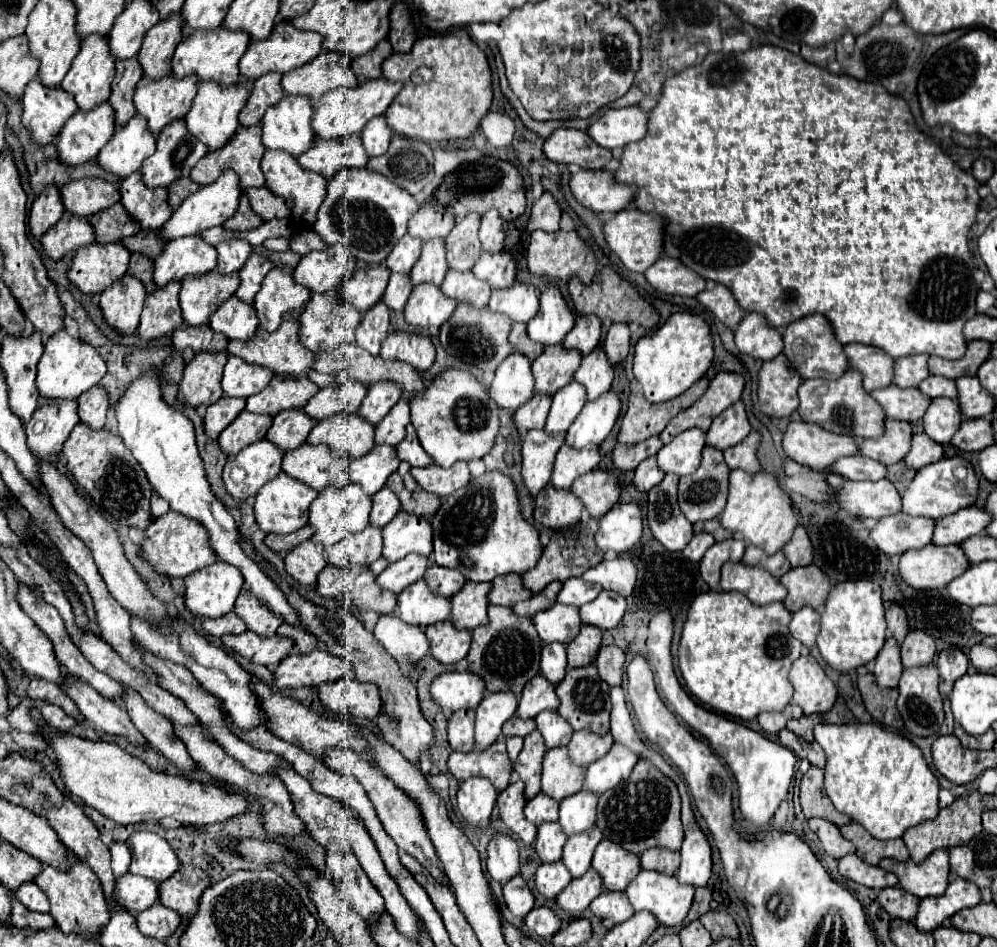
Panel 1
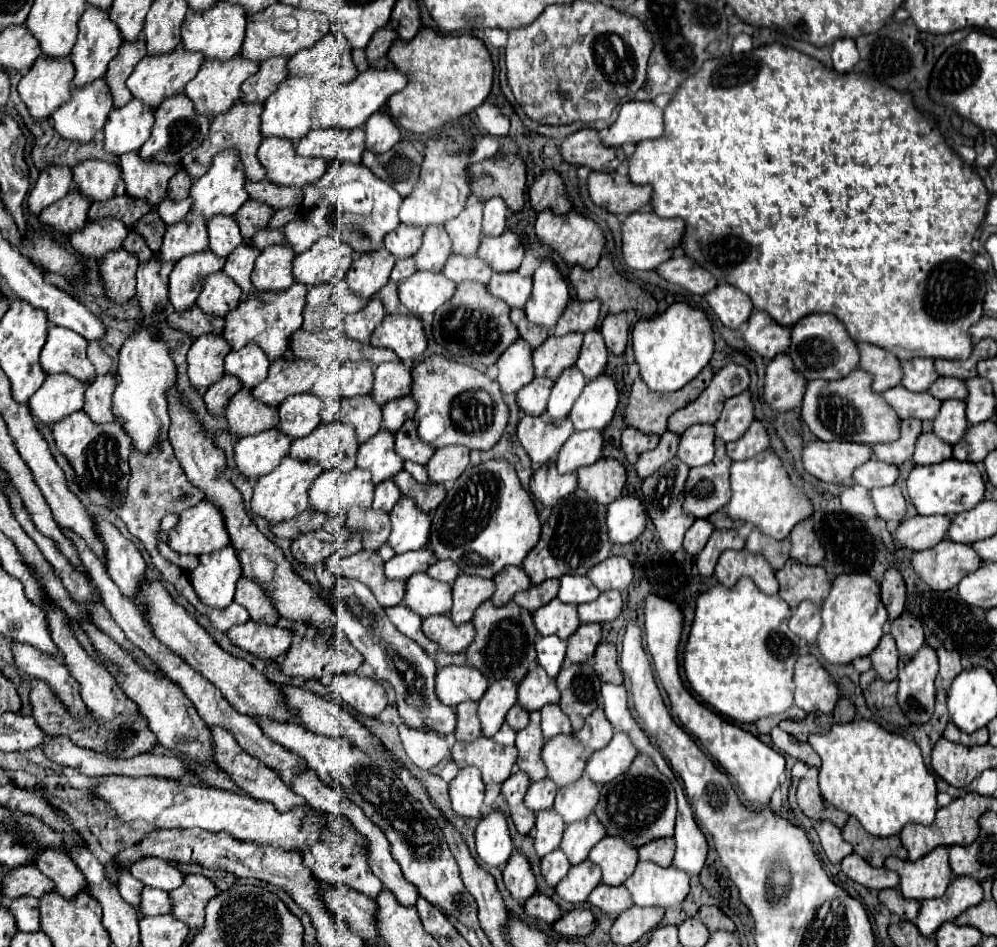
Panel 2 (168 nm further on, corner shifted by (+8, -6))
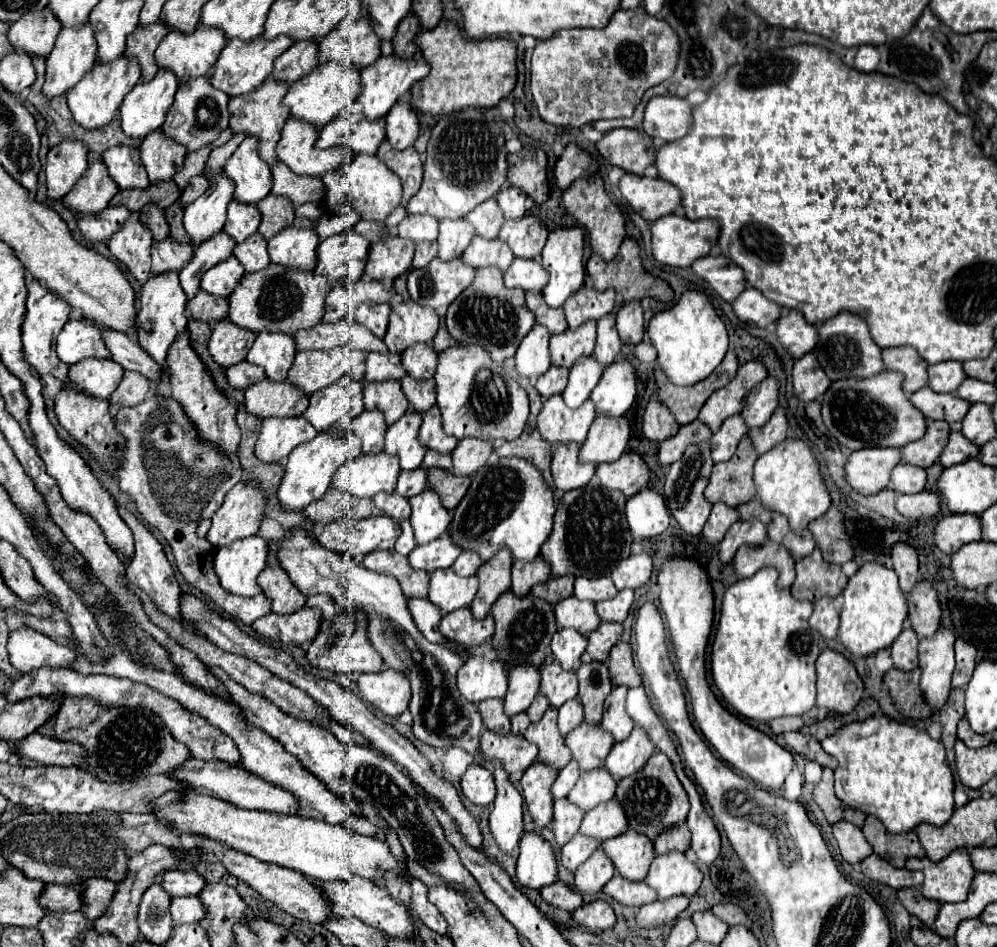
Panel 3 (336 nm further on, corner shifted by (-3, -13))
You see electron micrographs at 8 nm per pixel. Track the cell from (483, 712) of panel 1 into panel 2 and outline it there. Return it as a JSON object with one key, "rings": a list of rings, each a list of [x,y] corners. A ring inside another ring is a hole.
{"rings":[[[502,677],[500,681],[494,681],[488,687],[488,691],[478,703],[478,717],[482,723],[484,737],[492,737],[500,729],[508,709],[516,703],[516,699],[518,699],[518,685],[508,677]]]}

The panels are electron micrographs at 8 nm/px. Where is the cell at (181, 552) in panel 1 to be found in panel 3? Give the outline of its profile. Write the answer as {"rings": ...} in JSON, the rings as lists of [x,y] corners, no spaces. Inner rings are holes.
{"rings":[[[251,482],[235,484],[211,518],[211,528],[205,536],[207,542],[213,548],[223,548],[235,540],[255,536],[263,518],[263,506],[265,498],[261,488]]]}

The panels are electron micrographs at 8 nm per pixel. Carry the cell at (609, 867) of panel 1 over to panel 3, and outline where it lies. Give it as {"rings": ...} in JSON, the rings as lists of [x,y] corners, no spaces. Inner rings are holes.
{"rings":[[[627,830],[623,836],[607,840],[603,850],[615,870],[631,882],[643,882],[649,872],[649,864],[655,858],[653,842],[635,830]]]}

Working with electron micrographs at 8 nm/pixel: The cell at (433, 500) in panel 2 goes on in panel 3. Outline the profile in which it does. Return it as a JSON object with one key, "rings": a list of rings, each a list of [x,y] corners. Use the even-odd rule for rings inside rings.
{"rings":[[[427,468],[427,482],[429,482],[429,488],[439,494],[441,504],[447,510],[453,510],[459,504],[459,500],[465,496],[471,484],[471,478],[469,476],[459,478],[439,468]]]}

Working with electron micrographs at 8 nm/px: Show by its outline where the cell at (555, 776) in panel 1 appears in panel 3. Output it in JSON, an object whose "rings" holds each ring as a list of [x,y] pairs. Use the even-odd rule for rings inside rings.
{"rings":[[[581,722],[575,732],[569,732],[565,736],[565,744],[571,750],[571,758],[579,764],[581,772],[589,772],[605,764],[605,758],[615,742],[609,732],[601,730],[601,726],[589,726]]]}

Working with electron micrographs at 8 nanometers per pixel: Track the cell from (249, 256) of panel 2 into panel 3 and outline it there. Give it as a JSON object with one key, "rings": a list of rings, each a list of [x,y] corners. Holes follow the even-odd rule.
{"rings":[[[253,234],[243,244],[237,244],[233,250],[233,256],[243,264],[247,274],[255,274],[269,266],[269,254],[267,254],[267,240],[259,234]]]}

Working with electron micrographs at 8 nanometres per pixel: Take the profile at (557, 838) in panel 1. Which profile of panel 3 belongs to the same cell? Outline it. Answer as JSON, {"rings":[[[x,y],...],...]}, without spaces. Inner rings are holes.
{"rings":[[[565,798],[555,802],[551,830],[553,830],[559,846],[565,846],[577,834],[581,820],[583,820],[583,812],[575,804],[571,804]]]}

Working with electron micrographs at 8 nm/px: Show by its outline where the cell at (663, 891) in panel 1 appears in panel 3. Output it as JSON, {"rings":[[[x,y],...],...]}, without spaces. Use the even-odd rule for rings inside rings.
{"rings":[[[671,852],[665,856],[655,856],[645,884],[655,888],[657,900],[667,900],[671,896],[693,898],[701,886],[701,880],[701,870],[689,862],[685,854]]]}

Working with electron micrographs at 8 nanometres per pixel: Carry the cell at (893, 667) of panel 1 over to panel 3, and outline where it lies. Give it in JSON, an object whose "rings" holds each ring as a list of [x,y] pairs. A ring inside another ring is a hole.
{"rings":[[[905,628],[891,646],[893,666],[903,672],[917,668],[917,644],[919,644],[917,634],[911,632],[911,628]]]}

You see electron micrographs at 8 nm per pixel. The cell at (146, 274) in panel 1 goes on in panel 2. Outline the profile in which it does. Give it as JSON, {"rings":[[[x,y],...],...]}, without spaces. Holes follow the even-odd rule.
{"rings":[[[130,229],[130,233],[128,233],[128,237],[124,239],[124,247],[126,247],[128,251],[132,251],[132,253],[136,253],[140,261],[148,261],[148,259],[152,257],[152,251],[150,251],[150,247],[146,245],[146,241],[144,241],[144,237],[142,237],[140,233],[136,233],[134,229]]]}

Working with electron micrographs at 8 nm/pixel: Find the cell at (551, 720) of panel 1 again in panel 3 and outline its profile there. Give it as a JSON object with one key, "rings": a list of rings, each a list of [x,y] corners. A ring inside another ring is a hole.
{"rings":[[[577,698],[569,700],[567,704],[563,704],[559,708],[559,720],[557,720],[557,724],[559,724],[559,732],[563,736],[567,736],[581,722],[583,722],[583,708],[581,708],[581,702]]]}

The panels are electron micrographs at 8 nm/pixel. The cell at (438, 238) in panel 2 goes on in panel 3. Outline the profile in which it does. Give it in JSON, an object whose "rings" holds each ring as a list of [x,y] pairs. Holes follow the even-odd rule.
{"rings":[[[465,218],[459,220],[439,220],[439,260],[455,260],[463,254],[467,244],[473,238],[473,228],[467,224]]]}

